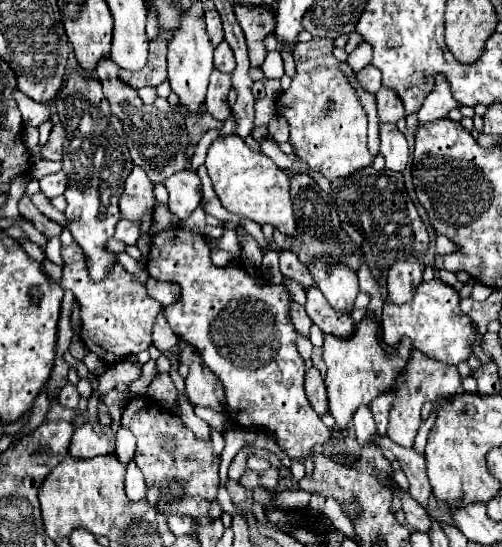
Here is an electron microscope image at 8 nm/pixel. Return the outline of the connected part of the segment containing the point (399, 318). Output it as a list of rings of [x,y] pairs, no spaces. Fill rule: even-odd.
[[[436,278],[428,282],[420,282],[414,290],[414,298],[408,304],[394,304],[390,300],[384,302],[382,334],[388,346],[396,346],[402,336],[408,336],[412,344],[424,354],[454,366],[460,364],[462,360],[468,360],[472,352],[472,344],[476,340],[474,322],[460,310],[458,290]]]

